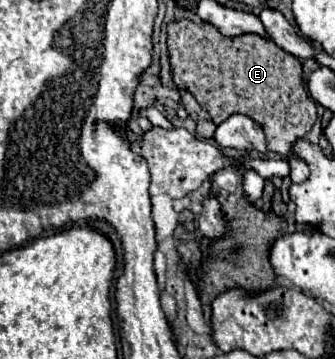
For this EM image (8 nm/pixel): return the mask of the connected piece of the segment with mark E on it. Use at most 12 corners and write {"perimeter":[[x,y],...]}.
{"perimeter":[[167,27],[173,81],[217,125],[261,123],[291,181],[317,109],[297,57],[259,35]]}

